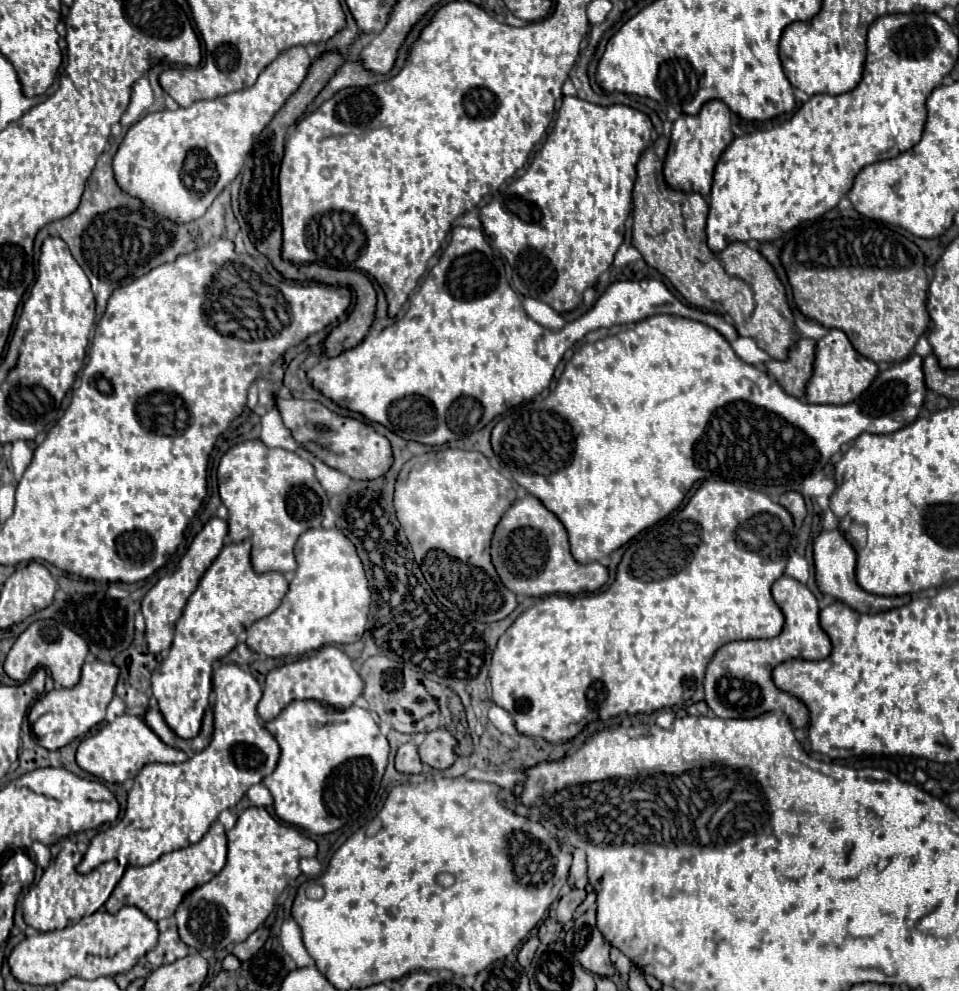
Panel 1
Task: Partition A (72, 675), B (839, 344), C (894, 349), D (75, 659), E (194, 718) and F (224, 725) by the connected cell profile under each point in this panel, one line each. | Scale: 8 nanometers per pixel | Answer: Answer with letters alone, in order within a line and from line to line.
A D
B
C
E
F

